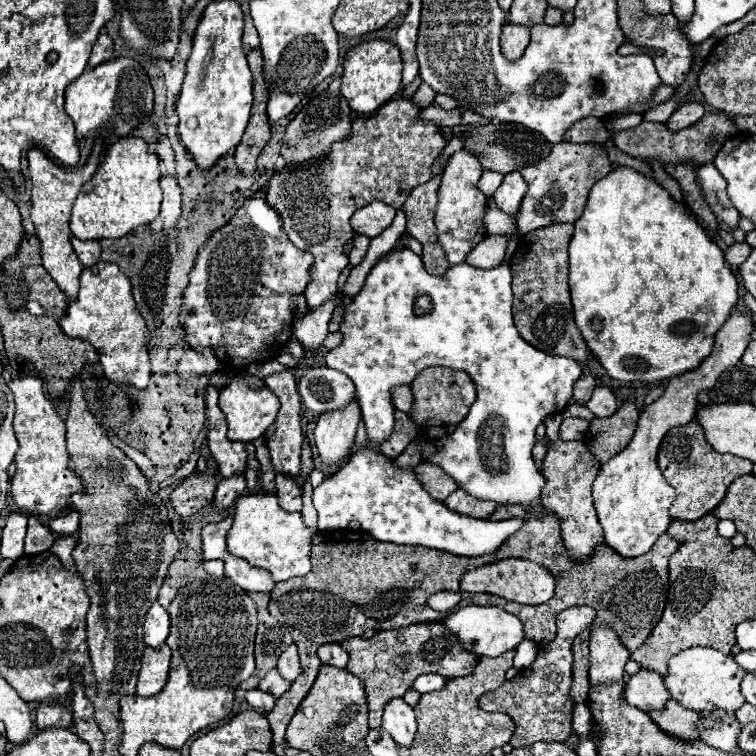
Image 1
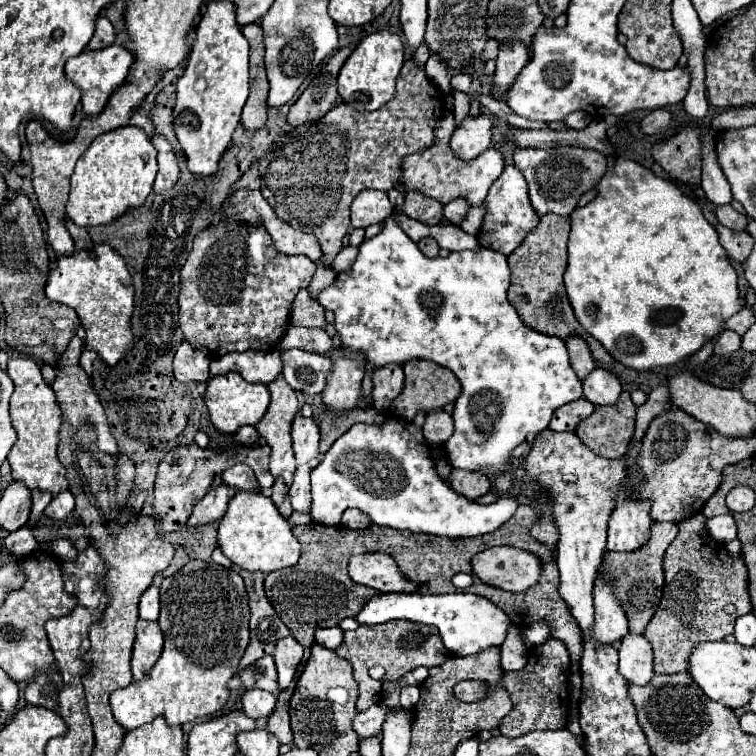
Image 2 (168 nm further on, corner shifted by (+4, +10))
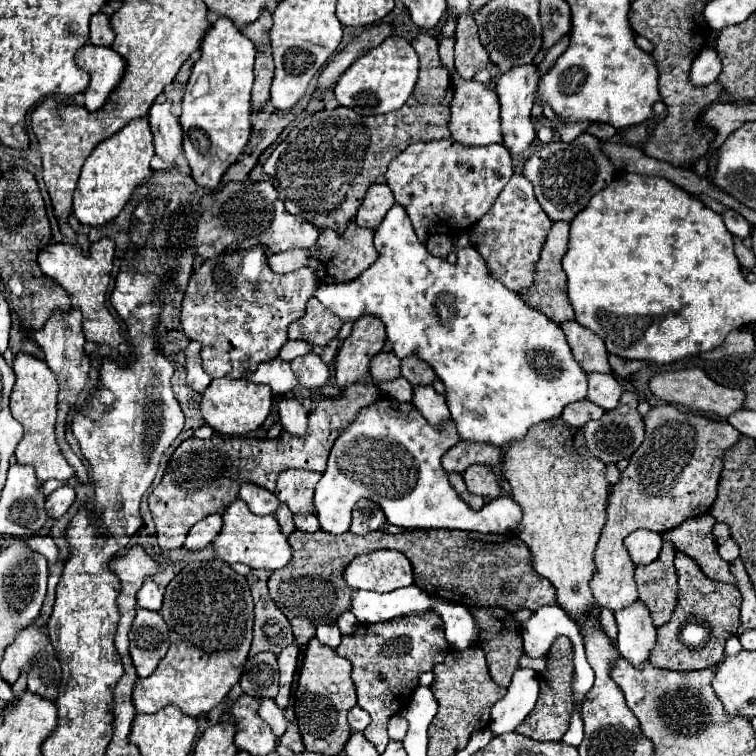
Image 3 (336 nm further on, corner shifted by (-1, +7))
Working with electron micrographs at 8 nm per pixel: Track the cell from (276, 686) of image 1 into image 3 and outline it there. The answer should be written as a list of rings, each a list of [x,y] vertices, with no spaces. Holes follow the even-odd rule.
[[[262,652],[250,658],[244,666],[240,686],[254,698],[276,698],[278,694],[278,664],[272,652]]]

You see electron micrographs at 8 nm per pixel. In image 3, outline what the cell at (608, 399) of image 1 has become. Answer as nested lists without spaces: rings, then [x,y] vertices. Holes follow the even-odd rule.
[[[588,374],[588,398],[604,410],[618,406],[622,386],[612,374]]]

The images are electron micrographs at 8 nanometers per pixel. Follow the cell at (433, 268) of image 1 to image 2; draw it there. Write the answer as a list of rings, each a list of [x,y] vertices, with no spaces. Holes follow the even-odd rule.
[[[433,237],[421,239],[421,241],[417,243],[417,247],[419,247],[421,253],[427,255],[427,257],[437,257],[437,255],[439,255],[439,245],[437,245],[437,241],[435,241]]]

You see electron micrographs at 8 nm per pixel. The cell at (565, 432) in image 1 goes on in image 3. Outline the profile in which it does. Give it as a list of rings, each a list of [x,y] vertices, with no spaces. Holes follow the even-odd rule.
[[[580,400],[580,402],[568,404],[562,412],[562,418],[570,426],[584,426],[590,420],[598,420],[602,414],[604,414],[604,410],[600,406],[596,406],[594,402]]]

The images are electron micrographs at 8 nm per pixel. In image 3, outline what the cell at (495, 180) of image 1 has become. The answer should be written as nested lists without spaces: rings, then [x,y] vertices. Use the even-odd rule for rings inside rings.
[[[446,138],[410,144],[390,162],[386,184],[396,204],[410,216],[420,242],[426,242],[430,234],[450,234],[450,238],[456,238],[456,234],[470,230],[490,210],[512,174],[512,158],[502,144],[476,148]]]

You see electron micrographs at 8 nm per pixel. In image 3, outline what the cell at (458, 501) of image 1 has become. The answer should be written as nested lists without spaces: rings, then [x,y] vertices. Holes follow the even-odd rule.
[[[474,464],[464,474],[464,482],[472,494],[484,496],[484,498],[498,498],[502,494],[502,488],[496,480],[496,474],[486,464]]]

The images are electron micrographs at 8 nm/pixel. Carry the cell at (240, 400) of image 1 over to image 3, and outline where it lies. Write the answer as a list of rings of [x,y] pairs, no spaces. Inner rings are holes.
[[[214,378],[202,396],[200,410],[206,424],[214,428],[214,432],[222,436],[242,436],[258,430],[264,424],[272,410],[272,390],[268,384],[252,384],[246,378]]]

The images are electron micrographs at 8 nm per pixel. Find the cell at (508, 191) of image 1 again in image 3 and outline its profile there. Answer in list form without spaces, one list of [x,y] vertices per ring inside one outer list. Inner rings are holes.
[[[514,174],[500,192],[500,196],[496,198],[494,206],[488,210],[488,214],[474,224],[470,244],[484,258],[492,278],[502,282],[508,290],[522,294],[534,286],[536,262],[540,260],[540,252],[546,242],[550,226],[552,220],[538,204],[532,184],[524,176]]]

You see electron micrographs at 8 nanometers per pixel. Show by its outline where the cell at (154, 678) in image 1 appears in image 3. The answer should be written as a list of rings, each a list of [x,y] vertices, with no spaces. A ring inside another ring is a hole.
[[[138,608],[128,638],[130,638],[130,656],[134,660],[138,676],[140,678],[150,676],[156,670],[158,662],[166,656],[170,646],[168,626],[162,614]]]

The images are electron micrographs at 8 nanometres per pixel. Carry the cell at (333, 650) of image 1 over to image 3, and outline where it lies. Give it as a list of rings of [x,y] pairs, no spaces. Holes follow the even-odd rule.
[[[324,624],[324,626],[318,626],[316,628],[316,638],[324,644],[324,646],[330,646],[330,648],[338,648],[340,644],[340,628],[336,624]]]

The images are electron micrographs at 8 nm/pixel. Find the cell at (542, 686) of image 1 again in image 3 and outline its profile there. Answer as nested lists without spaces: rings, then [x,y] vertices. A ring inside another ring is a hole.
[[[558,636],[558,640],[554,640],[546,660],[548,660],[548,668],[546,668],[544,674],[538,676],[538,680],[540,680],[538,702],[536,702],[534,710],[530,712],[530,716],[516,728],[516,732],[520,732],[522,736],[540,740],[540,742],[558,742],[566,734],[566,730],[570,726],[570,716],[572,716],[572,712],[576,708],[574,694],[572,694],[574,650],[572,650],[570,640],[566,636]]]

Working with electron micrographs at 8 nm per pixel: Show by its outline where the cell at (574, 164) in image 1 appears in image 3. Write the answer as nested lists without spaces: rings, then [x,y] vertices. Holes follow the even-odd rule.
[[[584,132],[574,142],[550,142],[544,144],[524,164],[524,176],[532,182],[536,198],[552,222],[572,222],[574,216],[586,208],[590,198],[606,188],[614,178],[614,166],[602,152],[602,144],[592,134]]]

